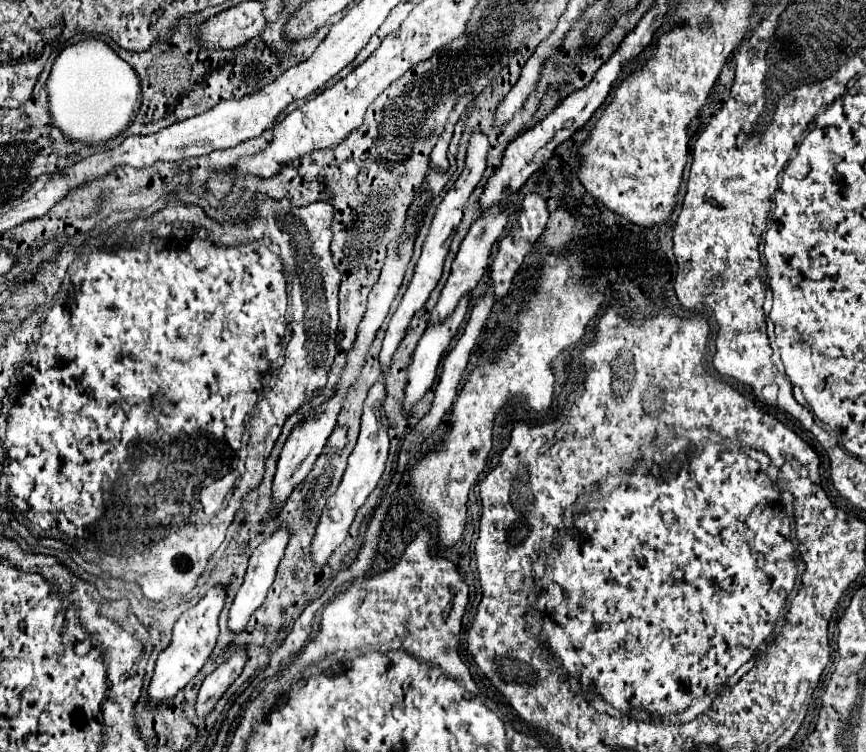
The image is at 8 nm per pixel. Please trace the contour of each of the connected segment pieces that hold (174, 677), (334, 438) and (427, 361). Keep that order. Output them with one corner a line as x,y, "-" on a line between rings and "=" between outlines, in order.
213,587
193,609
185,611
179,617
179,621
173,627
173,637
171,637
169,647
163,653
159,653
157,663
155,663
155,673
149,683
149,703
151,705
169,703
203,669
203,665
207,663
207,659
215,647
215,639
219,635
217,617
221,613
223,603
225,603
225,589
=
335,427
331,437
327,439
327,447
331,449
341,449
341,447
347,447
347,427
=
465,295
459,301
459,307
451,313
451,319
443,319
443,323
435,323
435,327
427,327
427,331
423,333
409,365
409,383
405,387
405,401
403,401
405,409
411,409
431,389
437,375
437,365
445,349
449,347
453,335
457,333
467,313
469,301
471,297

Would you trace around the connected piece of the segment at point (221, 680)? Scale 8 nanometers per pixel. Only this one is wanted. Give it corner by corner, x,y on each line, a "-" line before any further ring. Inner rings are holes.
239,647
231,659
227,659
211,675
205,677
205,681
199,689
197,703
195,703
195,711
201,721
207,719
207,715
215,709
217,701
225,695
225,691
231,687
231,683
241,675
243,665
245,665
245,649

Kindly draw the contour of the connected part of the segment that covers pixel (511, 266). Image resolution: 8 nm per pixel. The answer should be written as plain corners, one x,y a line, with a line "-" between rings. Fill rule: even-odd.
527,193
521,201
521,209
519,209
519,217
517,221
511,225
509,233
499,241
499,251
497,251
497,257
493,259
493,265
491,265
491,291
495,297
505,297
509,287
511,287
511,281
515,277
515,273
519,271
525,255
533,249
535,241
539,239
539,235
543,233
545,225
547,225
547,219
549,219
549,213
547,213
547,207
545,207
545,201
541,195
537,193

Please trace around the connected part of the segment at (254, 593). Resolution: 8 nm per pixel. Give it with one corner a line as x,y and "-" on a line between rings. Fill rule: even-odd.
281,527
277,533
273,533
265,543
261,543
261,545
253,551
253,555
251,555
251,559
249,559
249,567
247,567
245,581
243,581
243,585
239,587
239,591
237,591
235,599
233,599
231,611
229,611
227,627
229,627
229,631
231,631
233,635
239,635
241,631
245,631
245,627
247,627
249,617
253,615
253,611
263,605
265,595
267,595
267,591
269,591
269,587
271,587
271,583
273,583
273,579
275,579
275,571
277,571
277,565
279,565
279,561
281,561
281,557
283,557
283,551
285,551
287,543
289,543
289,531
287,531
287,527

